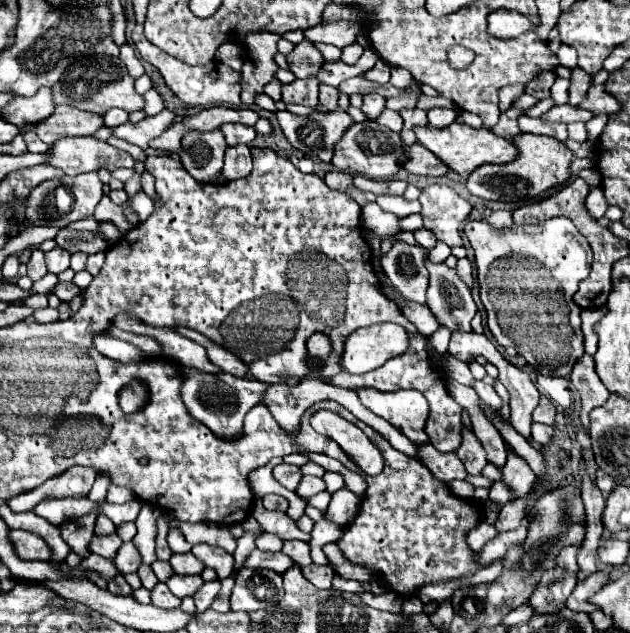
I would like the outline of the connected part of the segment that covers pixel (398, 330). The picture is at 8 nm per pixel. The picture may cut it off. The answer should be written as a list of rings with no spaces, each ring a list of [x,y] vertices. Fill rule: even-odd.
[[[378,323],[348,335],[340,365],[346,373],[366,373],[404,353],[408,335],[400,325]]]

